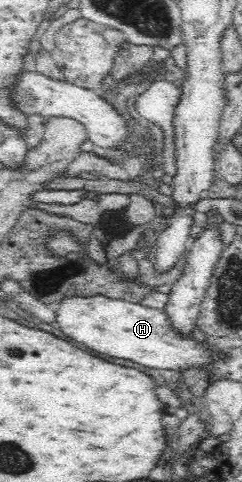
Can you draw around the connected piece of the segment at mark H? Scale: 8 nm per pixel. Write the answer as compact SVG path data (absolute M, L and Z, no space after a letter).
M88 294L88 297L72 295L62 297L52 306L54 323L68 339L82 343L84 347L110 355L136 361L146 367L162 367L184 371L204 363L204 351L191 341L171 330L164 312L143 304L128 303L122 299L110 299L103 294Z

